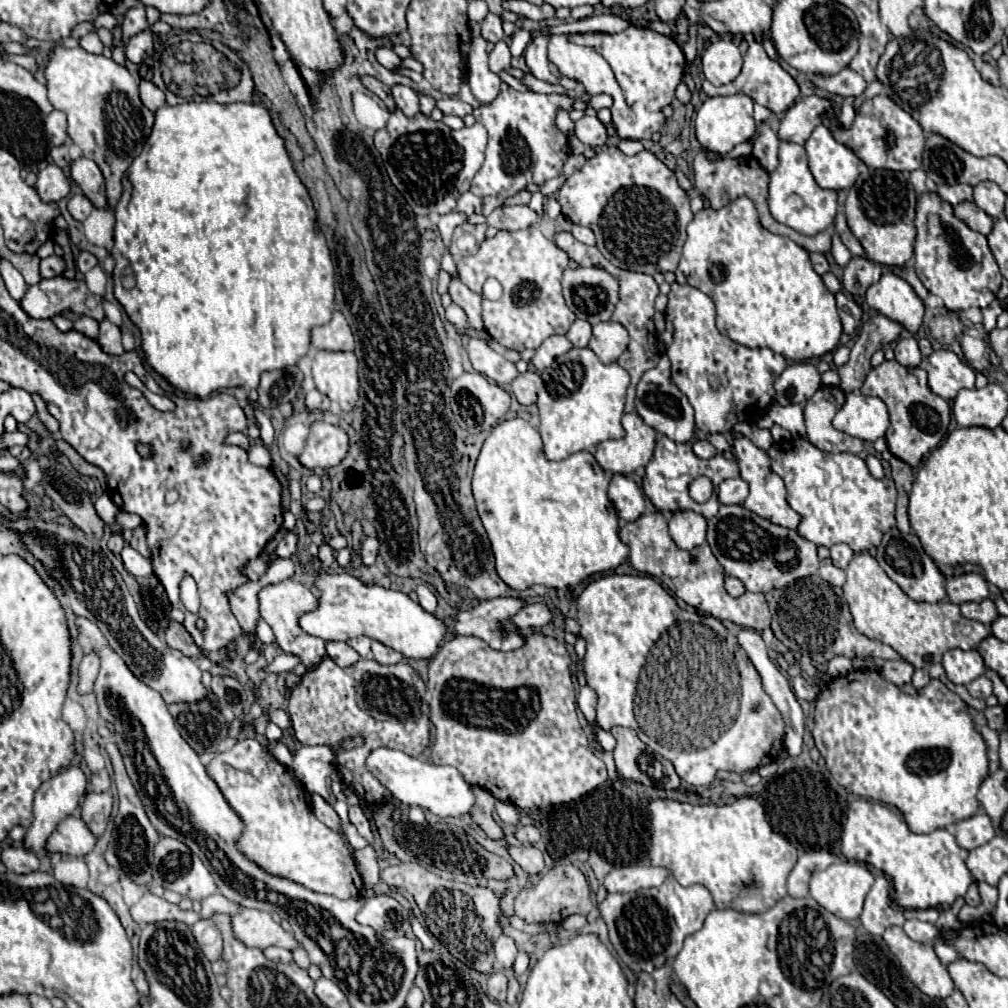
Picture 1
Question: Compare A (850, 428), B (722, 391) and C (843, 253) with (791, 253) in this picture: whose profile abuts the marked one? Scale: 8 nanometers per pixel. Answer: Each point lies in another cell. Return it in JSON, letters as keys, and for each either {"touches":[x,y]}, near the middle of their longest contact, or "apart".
{"A":"apart","B":{"touches":[723,333]},"C":"apart"}

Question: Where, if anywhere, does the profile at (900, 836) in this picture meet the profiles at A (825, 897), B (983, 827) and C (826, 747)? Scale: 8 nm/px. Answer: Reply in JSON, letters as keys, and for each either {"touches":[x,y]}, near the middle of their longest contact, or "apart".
{"A":{"touches":[857,861]},"B":{"touches":[956,841]},"C":{"touches":[901,815]}}

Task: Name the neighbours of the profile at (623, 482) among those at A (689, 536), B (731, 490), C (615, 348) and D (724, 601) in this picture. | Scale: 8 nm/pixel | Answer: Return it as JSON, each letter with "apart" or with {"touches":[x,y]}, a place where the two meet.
{"A":"apart","B":"apart","C":"apart","D":{"touches":[634,520]}}

